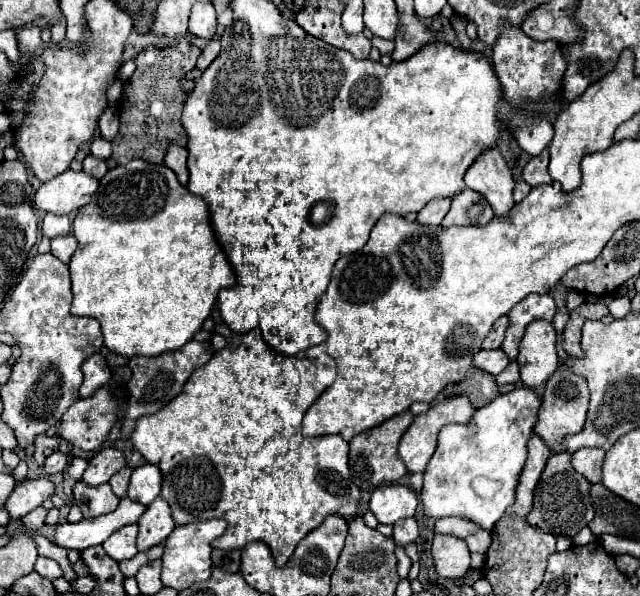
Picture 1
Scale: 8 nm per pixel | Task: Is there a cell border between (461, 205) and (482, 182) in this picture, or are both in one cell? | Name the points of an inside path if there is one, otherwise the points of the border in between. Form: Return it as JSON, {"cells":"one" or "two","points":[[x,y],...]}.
{"cells":"two","points":[[467,187],[486,197],[490,206],[492,206],[495,217]]}

